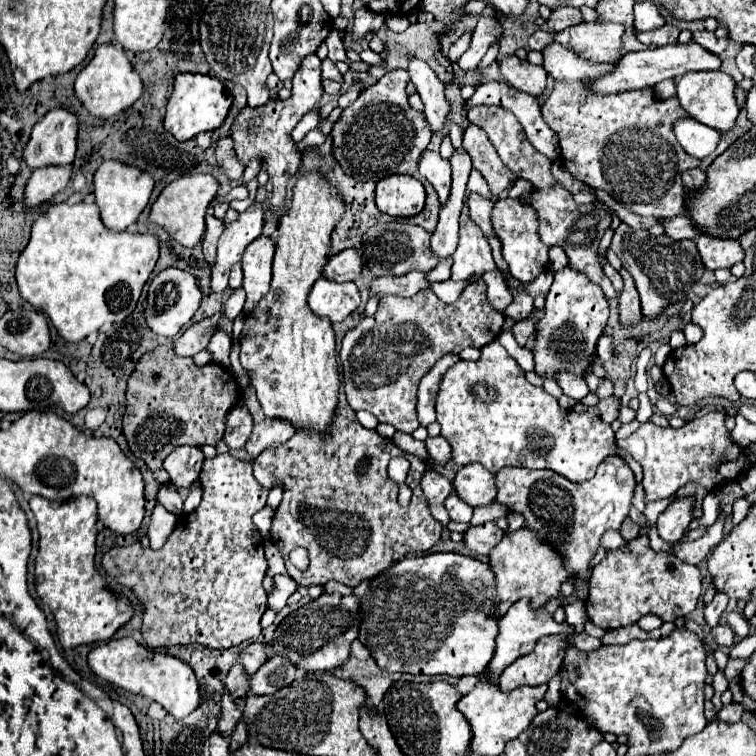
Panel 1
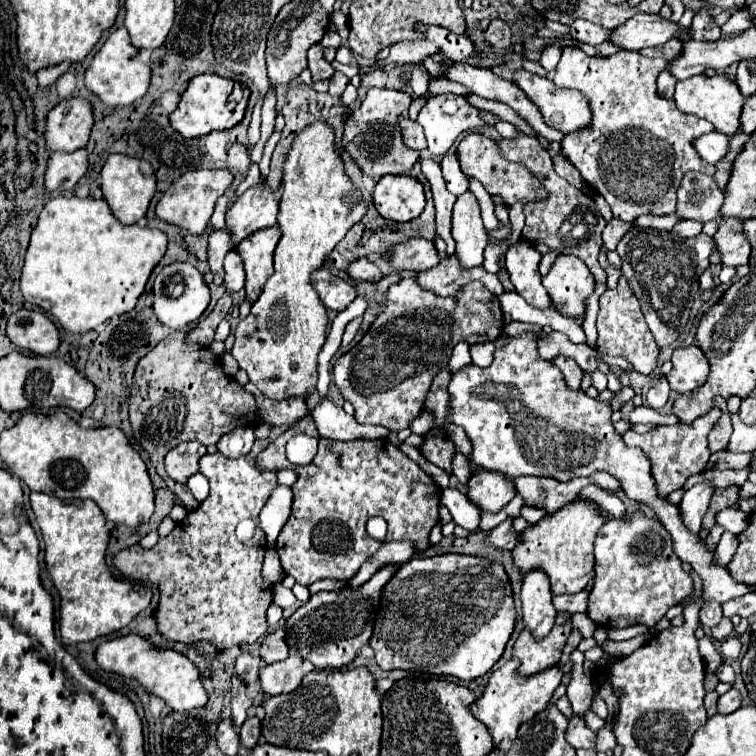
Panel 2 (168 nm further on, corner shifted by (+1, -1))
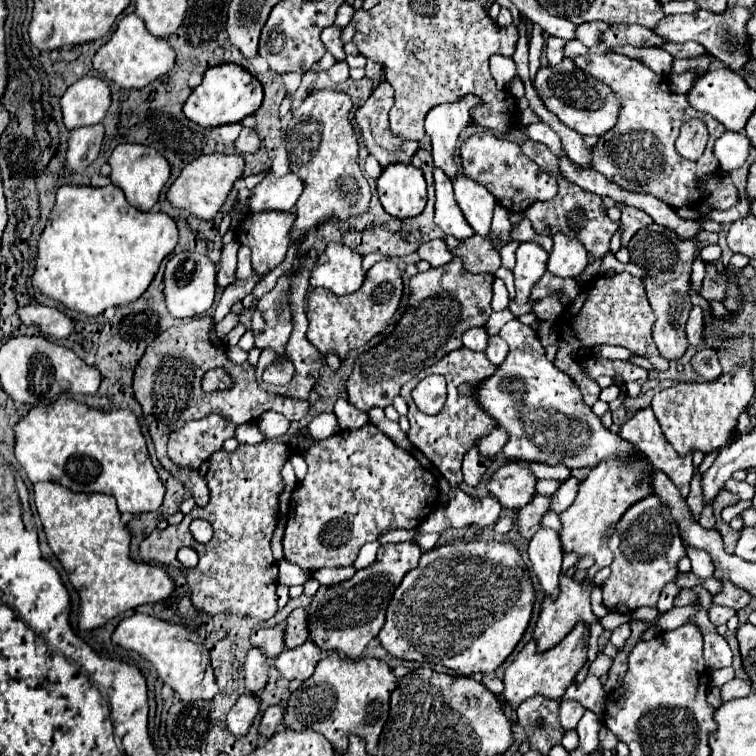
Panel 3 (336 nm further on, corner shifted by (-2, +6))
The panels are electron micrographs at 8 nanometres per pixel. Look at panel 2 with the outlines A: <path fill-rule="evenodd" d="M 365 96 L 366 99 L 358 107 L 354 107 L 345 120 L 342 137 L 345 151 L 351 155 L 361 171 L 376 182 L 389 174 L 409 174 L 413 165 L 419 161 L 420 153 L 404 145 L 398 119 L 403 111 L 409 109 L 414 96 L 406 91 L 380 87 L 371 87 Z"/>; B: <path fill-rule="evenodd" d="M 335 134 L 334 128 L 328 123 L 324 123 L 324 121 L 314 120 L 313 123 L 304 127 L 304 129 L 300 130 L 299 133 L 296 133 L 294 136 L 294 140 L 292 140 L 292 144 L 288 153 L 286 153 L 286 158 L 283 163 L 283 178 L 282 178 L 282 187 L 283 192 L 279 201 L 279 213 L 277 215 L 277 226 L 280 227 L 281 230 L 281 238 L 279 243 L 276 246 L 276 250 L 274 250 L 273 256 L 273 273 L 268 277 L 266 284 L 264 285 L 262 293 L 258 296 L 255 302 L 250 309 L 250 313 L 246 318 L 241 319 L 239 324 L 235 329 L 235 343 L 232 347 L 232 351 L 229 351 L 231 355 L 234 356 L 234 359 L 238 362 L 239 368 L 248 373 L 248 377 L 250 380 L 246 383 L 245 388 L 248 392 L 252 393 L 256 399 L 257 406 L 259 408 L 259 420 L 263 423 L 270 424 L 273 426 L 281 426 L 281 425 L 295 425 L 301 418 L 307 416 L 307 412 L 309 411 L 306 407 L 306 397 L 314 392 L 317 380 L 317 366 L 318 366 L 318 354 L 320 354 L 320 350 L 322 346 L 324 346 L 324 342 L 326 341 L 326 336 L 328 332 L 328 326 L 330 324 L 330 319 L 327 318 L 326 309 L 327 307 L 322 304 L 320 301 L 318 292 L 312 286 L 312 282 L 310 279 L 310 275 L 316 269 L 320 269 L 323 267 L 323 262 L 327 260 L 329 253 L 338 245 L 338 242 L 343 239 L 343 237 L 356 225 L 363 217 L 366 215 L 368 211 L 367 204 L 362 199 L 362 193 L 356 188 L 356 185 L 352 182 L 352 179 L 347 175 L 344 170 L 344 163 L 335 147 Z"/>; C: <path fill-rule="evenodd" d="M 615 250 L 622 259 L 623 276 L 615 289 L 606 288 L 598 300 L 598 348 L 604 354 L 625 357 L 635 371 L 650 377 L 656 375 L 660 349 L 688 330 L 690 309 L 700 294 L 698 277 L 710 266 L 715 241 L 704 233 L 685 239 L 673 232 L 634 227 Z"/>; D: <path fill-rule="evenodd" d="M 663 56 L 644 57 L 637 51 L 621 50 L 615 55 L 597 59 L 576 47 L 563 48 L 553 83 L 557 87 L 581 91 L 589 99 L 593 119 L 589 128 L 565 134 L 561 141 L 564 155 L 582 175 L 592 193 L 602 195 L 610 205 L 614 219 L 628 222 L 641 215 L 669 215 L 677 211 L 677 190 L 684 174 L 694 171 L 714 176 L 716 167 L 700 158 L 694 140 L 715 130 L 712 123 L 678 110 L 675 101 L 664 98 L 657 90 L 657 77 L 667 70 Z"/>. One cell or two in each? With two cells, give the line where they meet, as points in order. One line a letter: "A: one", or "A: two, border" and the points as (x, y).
A: one
B: two, border (249, 381), (265, 396), (274, 401), (281, 401), (295, 396), (305, 398)
C: two, border (622, 276), (626, 279), (629, 288), (637, 299), (645, 323), (655, 343), (660, 348)
D: one

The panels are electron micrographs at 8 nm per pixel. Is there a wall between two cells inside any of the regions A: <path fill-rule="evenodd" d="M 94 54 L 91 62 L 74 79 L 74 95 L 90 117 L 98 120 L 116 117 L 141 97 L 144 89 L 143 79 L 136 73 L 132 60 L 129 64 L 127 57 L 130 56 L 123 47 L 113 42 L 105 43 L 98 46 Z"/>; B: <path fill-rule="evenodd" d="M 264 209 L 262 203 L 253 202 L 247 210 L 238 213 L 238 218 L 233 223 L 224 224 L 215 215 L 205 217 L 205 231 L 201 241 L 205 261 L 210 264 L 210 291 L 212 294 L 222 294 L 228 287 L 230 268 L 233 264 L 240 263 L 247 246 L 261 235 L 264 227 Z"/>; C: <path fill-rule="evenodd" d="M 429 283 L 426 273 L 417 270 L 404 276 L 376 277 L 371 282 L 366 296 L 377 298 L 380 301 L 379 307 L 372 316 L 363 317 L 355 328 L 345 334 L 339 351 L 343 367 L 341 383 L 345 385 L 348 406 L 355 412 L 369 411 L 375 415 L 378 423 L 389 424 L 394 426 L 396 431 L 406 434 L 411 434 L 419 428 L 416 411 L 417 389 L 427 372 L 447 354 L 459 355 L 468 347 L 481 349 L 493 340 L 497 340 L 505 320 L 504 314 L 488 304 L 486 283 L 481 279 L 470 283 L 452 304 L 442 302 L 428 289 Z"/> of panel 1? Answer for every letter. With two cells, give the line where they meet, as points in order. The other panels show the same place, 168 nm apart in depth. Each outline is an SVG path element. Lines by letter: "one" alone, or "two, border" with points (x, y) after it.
A: one
B: two, border (226, 225), (218, 238), (214, 261), (211, 265)
C: two, border (427, 289), (421, 289), (408, 296), (385, 295), (379, 300)

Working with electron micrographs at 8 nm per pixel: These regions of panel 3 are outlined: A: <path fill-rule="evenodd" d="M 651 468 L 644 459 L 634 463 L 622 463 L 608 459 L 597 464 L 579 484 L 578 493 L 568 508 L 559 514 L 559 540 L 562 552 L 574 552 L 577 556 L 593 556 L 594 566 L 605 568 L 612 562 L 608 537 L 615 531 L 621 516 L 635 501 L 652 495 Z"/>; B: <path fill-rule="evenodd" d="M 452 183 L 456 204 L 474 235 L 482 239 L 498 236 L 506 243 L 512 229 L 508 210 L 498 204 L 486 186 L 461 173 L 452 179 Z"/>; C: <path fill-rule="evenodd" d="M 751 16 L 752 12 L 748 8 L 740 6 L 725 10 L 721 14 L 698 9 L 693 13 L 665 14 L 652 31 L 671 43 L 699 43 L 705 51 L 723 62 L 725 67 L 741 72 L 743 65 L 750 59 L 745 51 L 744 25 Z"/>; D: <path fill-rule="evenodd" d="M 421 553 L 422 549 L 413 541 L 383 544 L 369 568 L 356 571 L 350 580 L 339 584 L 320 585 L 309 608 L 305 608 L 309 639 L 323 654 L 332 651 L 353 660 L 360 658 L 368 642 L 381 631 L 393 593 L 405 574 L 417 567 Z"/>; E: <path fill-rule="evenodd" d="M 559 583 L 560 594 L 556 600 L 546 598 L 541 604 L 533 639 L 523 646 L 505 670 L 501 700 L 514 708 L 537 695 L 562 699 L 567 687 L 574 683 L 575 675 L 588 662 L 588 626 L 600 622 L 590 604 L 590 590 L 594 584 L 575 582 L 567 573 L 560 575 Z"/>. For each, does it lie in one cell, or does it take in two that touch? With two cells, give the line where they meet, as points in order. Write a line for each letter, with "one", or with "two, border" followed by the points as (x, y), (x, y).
A: one
B: two, border (496, 201), (493, 204), (490, 230), (488, 232), (490, 235)
C: one
D: one
E: two, border (588, 625), (579, 621), (555, 645), (542, 652), (535, 648), (533, 638)

